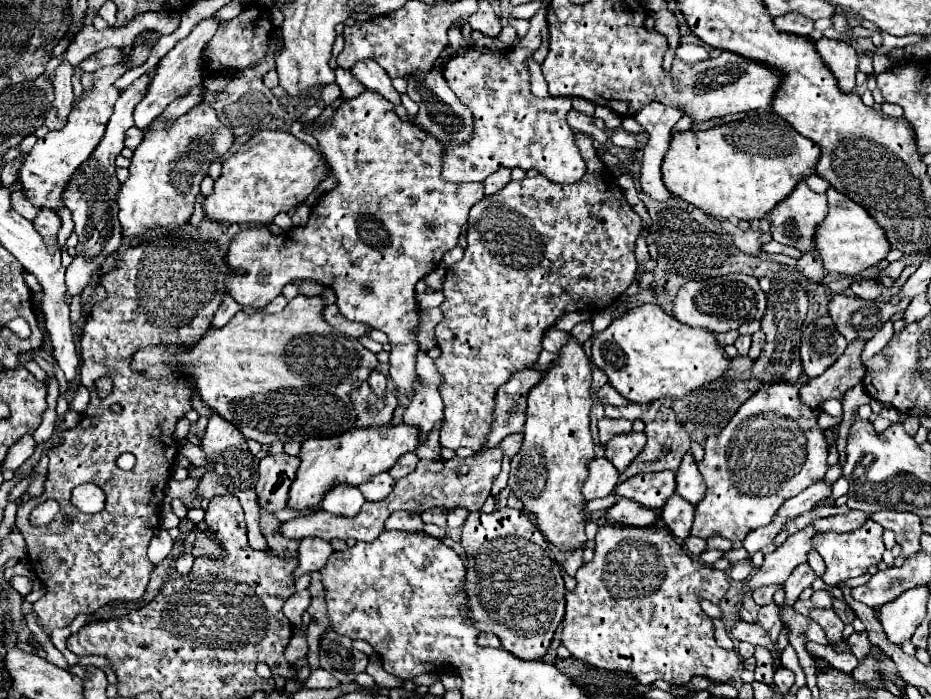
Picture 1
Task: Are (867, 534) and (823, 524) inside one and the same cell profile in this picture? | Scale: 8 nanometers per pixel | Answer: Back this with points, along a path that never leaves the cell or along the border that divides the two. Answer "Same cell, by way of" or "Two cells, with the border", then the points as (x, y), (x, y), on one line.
Two cells, with the border (816, 534), (849, 533), (850, 531), (855, 531), (858, 527), (861, 527), (864, 524), (864, 521), (867, 521), (870, 518)

